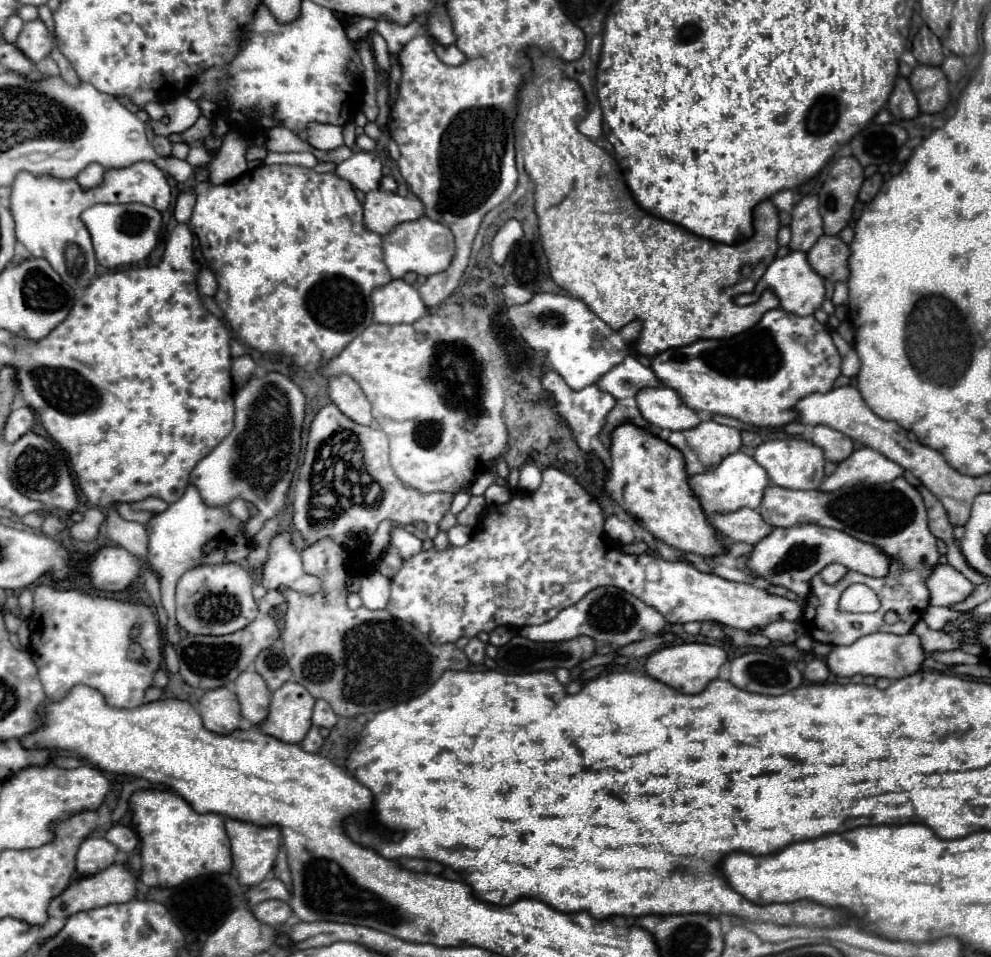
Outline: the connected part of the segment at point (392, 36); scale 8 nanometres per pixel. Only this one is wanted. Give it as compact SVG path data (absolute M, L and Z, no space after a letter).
M413 18L413 22L409 22L407 26L399 26L389 20L379 20L377 32L387 40L389 52L399 52L409 40L413 40L417 34L423 32L423 24L419 18Z

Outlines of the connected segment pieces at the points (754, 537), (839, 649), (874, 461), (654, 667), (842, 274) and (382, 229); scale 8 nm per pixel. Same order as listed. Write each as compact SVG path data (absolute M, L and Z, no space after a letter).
M739 508L735 512L713 514L709 522L729 540L757 544L757 540L765 538L771 532L771 526L765 524L761 514L751 508Z
M883 632L867 634L851 646L833 646L831 652L825 656L825 664L839 678L851 678L855 674L863 674L863 676L875 676L875 678L885 676L885 678L897 680L897 678L915 674L921 668L923 660L925 660L925 652L921 648L921 640L913 632L905 636L883 634Z
M859 448L847 460L837 464L835 472L821 484L821 492L853 488L857 484L885 484L903 476L903 468L873 448Z
M677 644L677 646L665 646L653 654L649 654L647 662L645 662L645 672L671 686L673 690L681 692L681 694L699 694L705 690L705 686L717 678L719 668L727 662L727 654L721 646L715 644Z
M821 236L807 252L809 266L831 282L845 282L849 278L849 246L839 236Z
M373 190L365 194L363 222L365 228L375 234L385 236L397 224L407 220L417 220L419 216L423 216L423 204L413 194L405 198L385 190Z

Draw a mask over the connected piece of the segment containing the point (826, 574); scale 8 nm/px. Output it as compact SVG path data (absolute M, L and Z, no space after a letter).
M829 564L829 566L825 566L821 570L821 576L823 576L823 580L827 584L835 584L835 582L839 582L845 576L845 572L847 572L845 566L841 566L841 564Z

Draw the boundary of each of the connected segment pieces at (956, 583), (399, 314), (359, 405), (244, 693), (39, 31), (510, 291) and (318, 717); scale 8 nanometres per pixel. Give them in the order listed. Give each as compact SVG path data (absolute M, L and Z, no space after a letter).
M937 564L925 584L931 592L929 604L933 606L953 606L973 592L973 584L951 564Z
M393 280L387 286L375 288L371 300L373 320L379 324L411 324L427 314L419 292L403 280Z
M337 376L327 380L329 396L337 408L357 424L371 424L371 404L361 386L349 376Z
M245 670L233 682L233 690L241 704L241 716L255 726L261 724L267 718L269 702L271 702L271 692L265 680L261 680L257 672Z
M33 20L33 22L25 22L19 38L17 38L17 48L31 60L31 62L39 62L43 58L47 58L53 50L55 42L47 30L47 26L41 20Z
M503 284L503 288L499 288L499 290L503 290L503 296L505 296L507 300L515 302L515 304L525 304L525 302L529 302L531 296L533 296L529 290L525 290L525 288L521 288L521 286L515 286L515 284Z
M317 700L315 704L315 710L313 710L313 724L315 726L325 726L325 728L333 728L337 722L337 716L335 712L331 710L331 706L325 702L325 700Z

